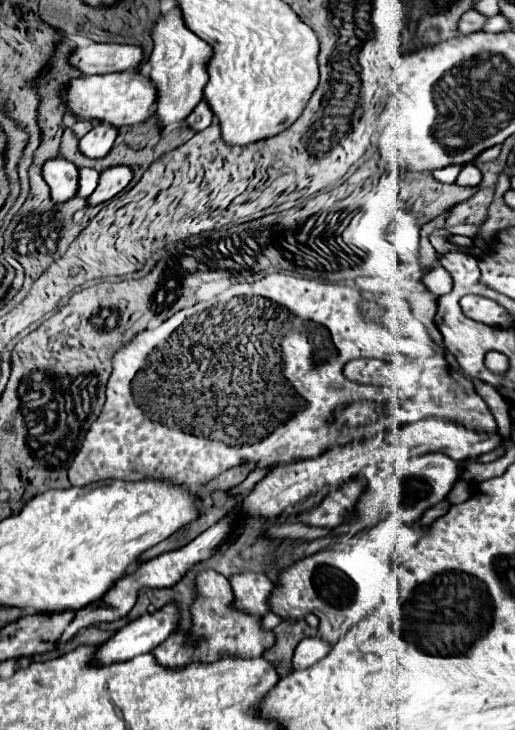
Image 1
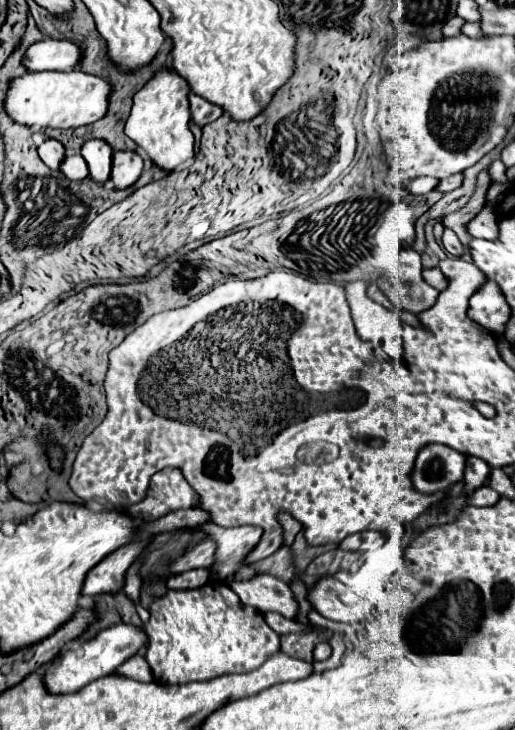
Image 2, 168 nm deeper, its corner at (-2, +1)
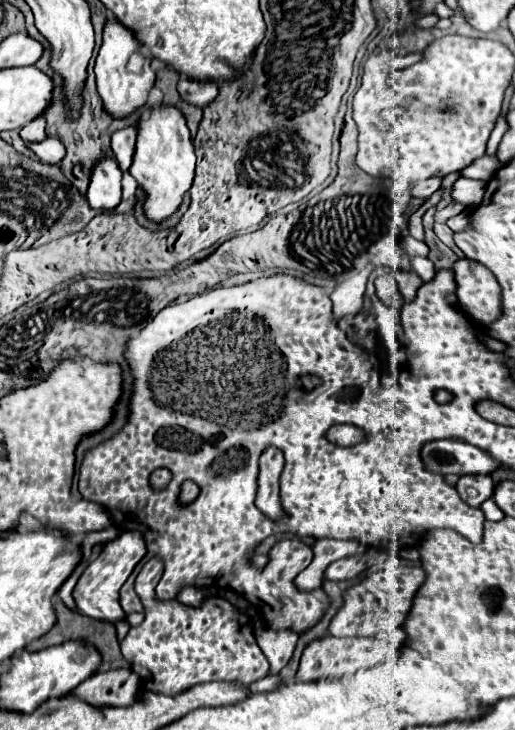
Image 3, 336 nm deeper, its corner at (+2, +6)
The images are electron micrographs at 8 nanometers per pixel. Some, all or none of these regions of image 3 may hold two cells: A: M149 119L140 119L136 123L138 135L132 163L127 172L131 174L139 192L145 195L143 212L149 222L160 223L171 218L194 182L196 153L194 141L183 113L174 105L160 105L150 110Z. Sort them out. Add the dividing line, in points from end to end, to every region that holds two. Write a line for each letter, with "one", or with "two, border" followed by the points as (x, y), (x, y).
A: one

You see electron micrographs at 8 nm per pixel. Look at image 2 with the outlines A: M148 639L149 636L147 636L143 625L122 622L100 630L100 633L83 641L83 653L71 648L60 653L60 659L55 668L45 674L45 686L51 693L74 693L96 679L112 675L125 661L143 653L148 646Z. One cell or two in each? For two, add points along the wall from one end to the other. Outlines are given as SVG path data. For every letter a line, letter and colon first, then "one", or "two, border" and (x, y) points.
A: one

